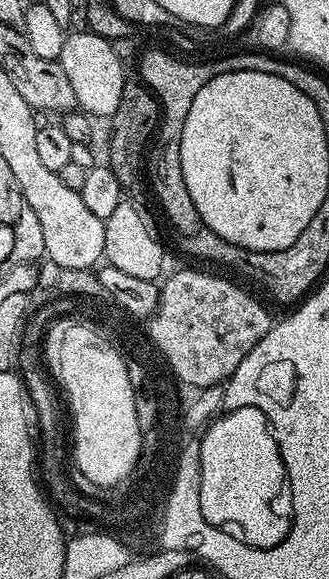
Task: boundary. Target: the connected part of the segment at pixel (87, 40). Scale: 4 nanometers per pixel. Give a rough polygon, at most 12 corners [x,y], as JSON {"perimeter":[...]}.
{"perimeter":[[79,29],[58,62],[89,116],[112,116],[126,72],[109,40]]}

